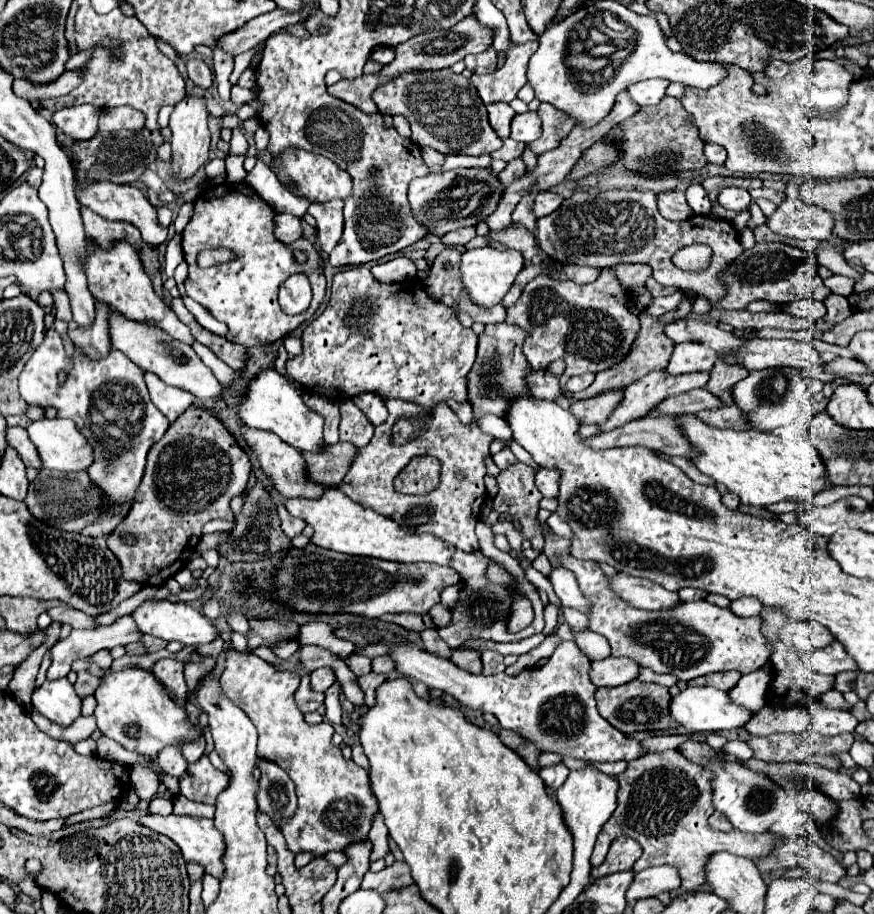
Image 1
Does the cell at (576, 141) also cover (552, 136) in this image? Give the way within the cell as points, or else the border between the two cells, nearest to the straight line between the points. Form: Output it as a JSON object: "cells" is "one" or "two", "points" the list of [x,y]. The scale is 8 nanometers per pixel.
{"cells":"two","points":[[538,157],[545,152],[558,148],[561,145],[561,140],[569,135],[569,132],[571,132],[575,125]]}

